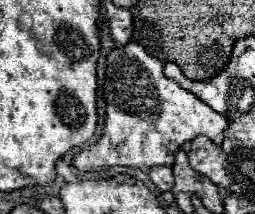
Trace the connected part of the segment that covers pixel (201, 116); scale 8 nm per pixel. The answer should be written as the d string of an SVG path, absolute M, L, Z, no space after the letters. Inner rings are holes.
M136 42L114 48L106 56L104 100L106 116L100 140L72 158L72 164L82 172L102 166L172 166L172 154L178 146L198 134L206 134L210 140L220 144L222 132L228 126L228 120L224 116L166 78L164 62L150 56Z

